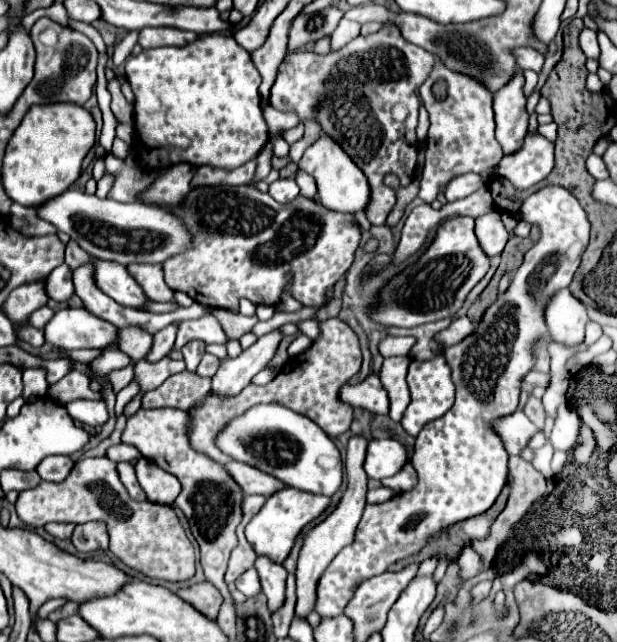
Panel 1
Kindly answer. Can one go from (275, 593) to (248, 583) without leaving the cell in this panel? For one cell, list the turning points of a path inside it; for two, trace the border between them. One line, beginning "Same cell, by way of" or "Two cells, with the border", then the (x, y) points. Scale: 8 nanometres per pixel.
Two cells, with the border (254, 566), (259, 575), (262, 592)

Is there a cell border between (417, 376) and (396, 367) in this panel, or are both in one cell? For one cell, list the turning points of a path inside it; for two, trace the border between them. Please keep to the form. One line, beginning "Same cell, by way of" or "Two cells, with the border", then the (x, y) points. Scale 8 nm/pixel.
Two cells, with the border (401, 423), (402, 417), (404, 417), (404, 413), (406, 412), (408, 405), (411, 403), (411, 393), (406, 381), (408, 367), (410, 366), (411, 360)

